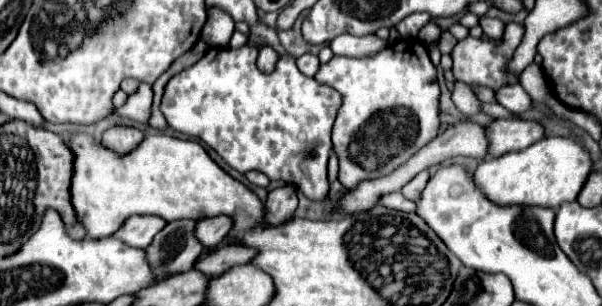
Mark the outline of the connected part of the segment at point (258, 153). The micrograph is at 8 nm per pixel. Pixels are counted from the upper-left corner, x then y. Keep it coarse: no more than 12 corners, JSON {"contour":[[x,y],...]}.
{"contour":[[209,48],[161,112],[237,172],[329,192],[343,102],[291,54]]}

